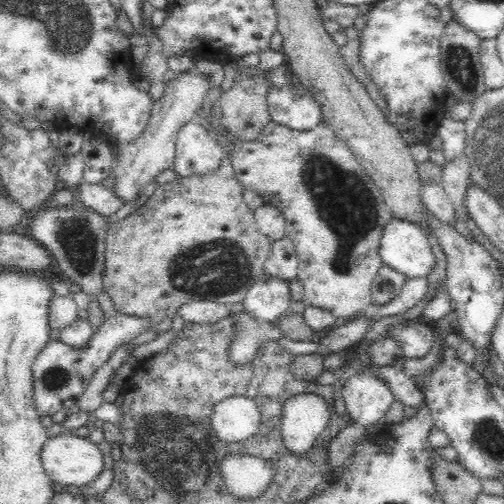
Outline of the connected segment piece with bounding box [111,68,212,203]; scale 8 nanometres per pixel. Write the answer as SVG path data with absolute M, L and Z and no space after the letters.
M194 68L178 72L173 79L166 81L165 90L158 102L153 103L148 124L144 132L131 143L114 143L111 148L118 152L114 163L114 192L124 203L136 200L142 195L144 187L163 170L172 169L176 154L177 134L184 126L196 120L204 104L208 91L212 88L208 75Z

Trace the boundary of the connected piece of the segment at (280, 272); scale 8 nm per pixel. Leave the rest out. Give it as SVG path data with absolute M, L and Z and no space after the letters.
M284 235L271 243L272 246L265 262L265 274L287 281L297 278L299 258L293 240Z

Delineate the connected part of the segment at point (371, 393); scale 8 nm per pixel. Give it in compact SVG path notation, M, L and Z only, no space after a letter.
M371 372L352 376L343 384L342 394L352 424L366 428L383 421L395 401L390 387Z

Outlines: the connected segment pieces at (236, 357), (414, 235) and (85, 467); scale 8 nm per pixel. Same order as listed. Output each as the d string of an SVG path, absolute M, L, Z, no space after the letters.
M245 311L230 312L228 318L233 326L233 336L227 351L227 358L233 366L250 364L258 349L266 342L277 342L284 337L276 323L265 322L249 316Z
M394 217L385 227L380 237L379 255L381 261L394 270L406 275L406 278L426 278L434 269L436 259L432 253L432 240L421 226L416 223Z
M66 433L46 441L41 461L51 480L64 487L86 488L104 470L104 455L95 443Z

